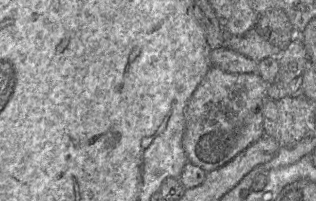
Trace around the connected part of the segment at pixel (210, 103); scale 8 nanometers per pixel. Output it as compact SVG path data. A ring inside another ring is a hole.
M211 66L185 110L182 145L188 162L211 172L264 136L262 107L269 85L257 72L229 73Z

